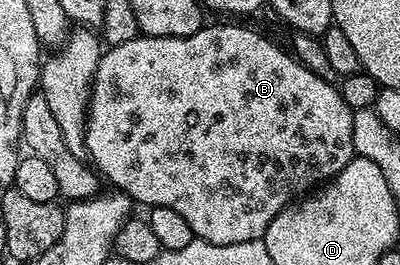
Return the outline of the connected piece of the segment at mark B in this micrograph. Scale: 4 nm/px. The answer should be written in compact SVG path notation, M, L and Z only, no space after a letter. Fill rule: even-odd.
M214 24L204 26L196 34L191 36L181 36L180 38L164 38L163 36L144 36L138 35L132 42L124 42L107 47L102 53L102 61L98 67L98 72L94 75L94 86L90 94L90 102L86 114L86 156L92 161L93 167L97 169L103 177L106 176L111 180L113 187L119 192L124 192L131 200L146 204L150 208L159 208L160 206L168 206L168 210L176 210L176 214L181 214L188 222L188 226L192 226L195 237L199 240L207 240L210 244L216 246L228 246L229 244L239 244L240 242L248 242L249 240L262 240L265 231L268 230L269 223L272 222L278 214L280 214L287 205L291 203L299 194L306 194L311 191L319 182L326 182L331 177L335 177L338 172L344 170L344 166L348 166L348 162L355 157L355 150L352 142L352 124L354 113L344 100L339 89L333 83L325 81L324 78L318 77L308 69L287 49L281 48L278 44L273 44L268 37L262 32L257 32L254 28L245 28L242 24Z

